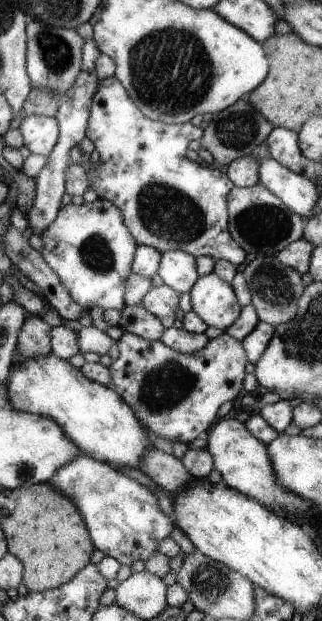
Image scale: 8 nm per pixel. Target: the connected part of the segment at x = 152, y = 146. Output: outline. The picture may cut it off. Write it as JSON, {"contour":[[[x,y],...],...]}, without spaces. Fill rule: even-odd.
{"contour":[[[114,76],[99,80],[85,133],[95,145],[94,155],[98,163],[96,175],[89,186],[98,198],[110,200],[110,203],[121,209],[138,246],[152,246],[162,253],[183,251],[195,258],[212,257],[229,261],[241,268],[249,256],[229,231],[228,197],[235,186],[233,180],[224,171],[212,169],[201,160],[195,162],[186,157],[188,148],[196,145],[203,133],[204,126],[194,126],[192,122],[166,124],[146,117]]]}

